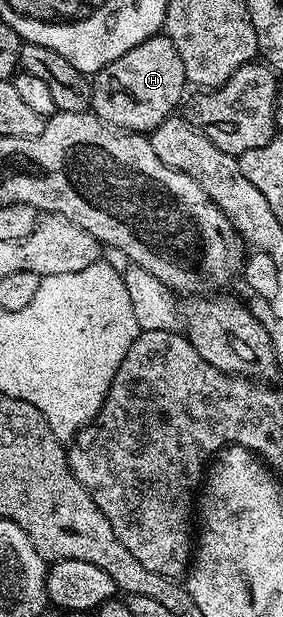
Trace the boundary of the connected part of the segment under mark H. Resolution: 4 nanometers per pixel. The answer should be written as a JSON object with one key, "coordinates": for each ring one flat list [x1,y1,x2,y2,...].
{"coordinates":[[157,35,130,47,126,55,118,55,114,63,106,63,97,73,91,74,91,112,103,119,107,125,122,129,126,133,151,134,185,100,186,71,178,47,166,35]]}

